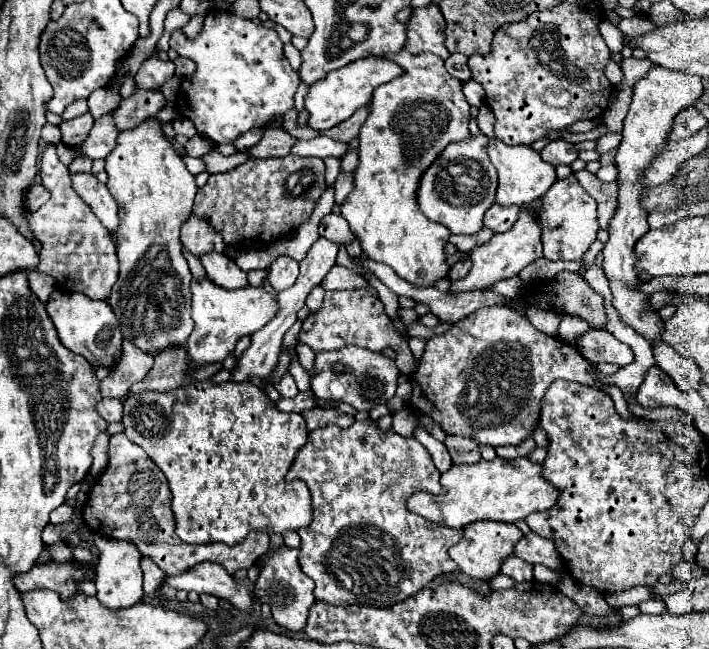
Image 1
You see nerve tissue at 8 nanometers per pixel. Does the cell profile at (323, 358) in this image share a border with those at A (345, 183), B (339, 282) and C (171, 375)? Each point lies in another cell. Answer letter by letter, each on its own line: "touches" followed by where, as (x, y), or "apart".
A: apart
B: apart
C: apart

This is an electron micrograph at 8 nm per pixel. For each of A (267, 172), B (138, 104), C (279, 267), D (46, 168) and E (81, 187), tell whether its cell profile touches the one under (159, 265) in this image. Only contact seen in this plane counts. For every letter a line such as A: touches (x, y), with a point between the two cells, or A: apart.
A: touches (193, 200)
B: touches (138, 125)
C: apart
D: touches (117, 261)
E: touches (116, 206)

